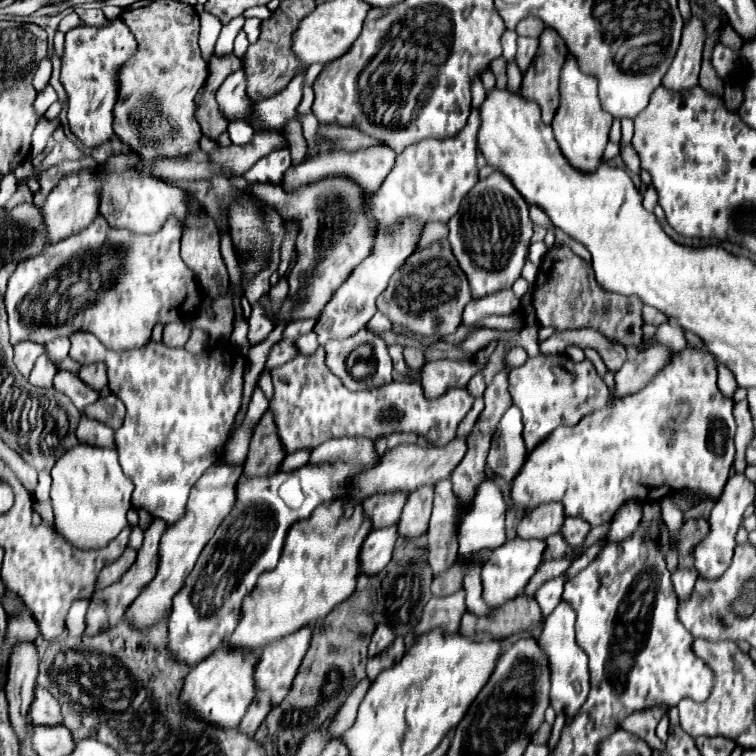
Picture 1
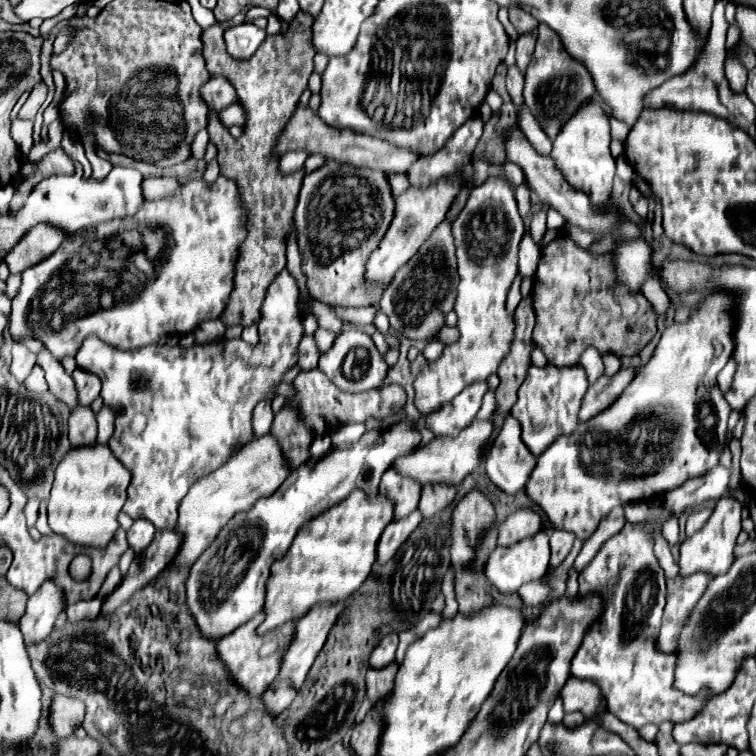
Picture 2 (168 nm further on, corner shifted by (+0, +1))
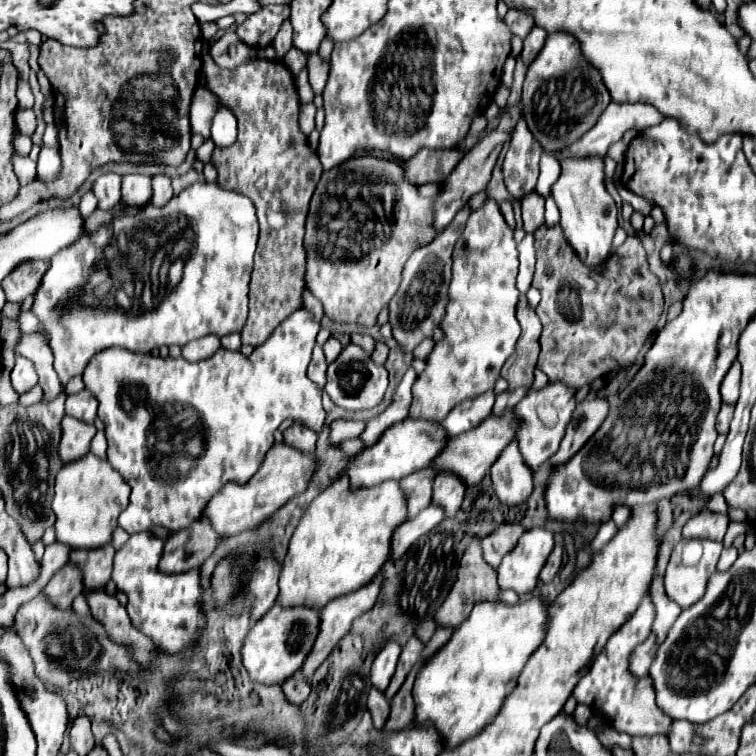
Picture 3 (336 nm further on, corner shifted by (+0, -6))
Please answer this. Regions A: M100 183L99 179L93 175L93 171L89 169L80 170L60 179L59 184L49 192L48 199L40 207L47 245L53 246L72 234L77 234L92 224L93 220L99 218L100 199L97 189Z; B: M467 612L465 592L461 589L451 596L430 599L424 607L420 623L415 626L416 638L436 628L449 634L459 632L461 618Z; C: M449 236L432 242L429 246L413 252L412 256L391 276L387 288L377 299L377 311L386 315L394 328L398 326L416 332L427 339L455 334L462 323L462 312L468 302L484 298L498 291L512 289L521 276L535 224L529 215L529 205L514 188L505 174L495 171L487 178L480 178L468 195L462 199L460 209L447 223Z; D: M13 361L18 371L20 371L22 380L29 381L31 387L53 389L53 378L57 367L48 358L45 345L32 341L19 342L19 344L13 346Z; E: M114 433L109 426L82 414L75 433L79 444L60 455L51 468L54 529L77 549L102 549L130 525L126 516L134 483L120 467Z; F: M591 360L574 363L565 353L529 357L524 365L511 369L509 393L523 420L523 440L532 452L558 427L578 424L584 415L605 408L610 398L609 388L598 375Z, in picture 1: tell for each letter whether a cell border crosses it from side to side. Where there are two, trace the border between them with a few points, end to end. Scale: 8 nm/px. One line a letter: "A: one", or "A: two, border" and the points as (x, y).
A: one
B: one
C: two, border (447, 238), (453, 256), (467, 279), (470, 295), (473, 298)
D: two, border (45, 353), (35, 361), (27, 379)
E: two, border (79, 443), (88, 443), (98, 447), (112, 447), (114, 449)
F: one

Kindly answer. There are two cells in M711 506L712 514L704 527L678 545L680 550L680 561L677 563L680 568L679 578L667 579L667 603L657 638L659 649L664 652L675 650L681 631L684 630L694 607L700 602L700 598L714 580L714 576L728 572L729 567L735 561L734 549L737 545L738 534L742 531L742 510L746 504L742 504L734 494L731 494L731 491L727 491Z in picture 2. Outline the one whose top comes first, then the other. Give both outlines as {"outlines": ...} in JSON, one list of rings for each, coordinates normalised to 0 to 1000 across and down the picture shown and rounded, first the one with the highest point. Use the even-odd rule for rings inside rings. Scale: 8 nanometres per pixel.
{"outlines":[[[[962,649],[940,669],[943,672],[942,680],[939,680],[931,697],[897,721],[899,742],[896,746],[901,763],[923,757],[942,762],[956,761],[958,757],[963,757],[964,750],[972,742],[971,726],[975,721],[976,706],[981,702],[981,675],[987,667],[981,667],[971,653],[967,653],[967,649]]],[[[927,757],[882,766],[882,798],[869,844],[873,860],[885,862],[897,854],[901,835],[942,767],[944,762]]]]}

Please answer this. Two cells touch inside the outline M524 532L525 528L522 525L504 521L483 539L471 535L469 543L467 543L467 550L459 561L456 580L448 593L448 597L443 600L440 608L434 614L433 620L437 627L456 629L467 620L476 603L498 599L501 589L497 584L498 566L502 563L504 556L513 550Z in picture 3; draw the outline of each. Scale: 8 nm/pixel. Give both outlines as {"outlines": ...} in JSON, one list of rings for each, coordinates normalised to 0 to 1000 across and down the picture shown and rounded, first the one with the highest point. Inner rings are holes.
{"outlines":[[[[667,689],[649,706],[636,713],[640,743],[657,755],[667,735],[679,728],[693,704],[690,694]]],[[[623,708],[620,718],[618,718],[618,728],[610,742],[607,742],[603,767],[593,784],[593,790],[586,794],[582,804],[574,812],[573,820],[577,828],[603,832],[611,823],[618,820],[630,798],[656,795],[660,790],[661,779],[657,772],[657,755],[640,743],[639,734],[636,733],[636,712]]]]}

